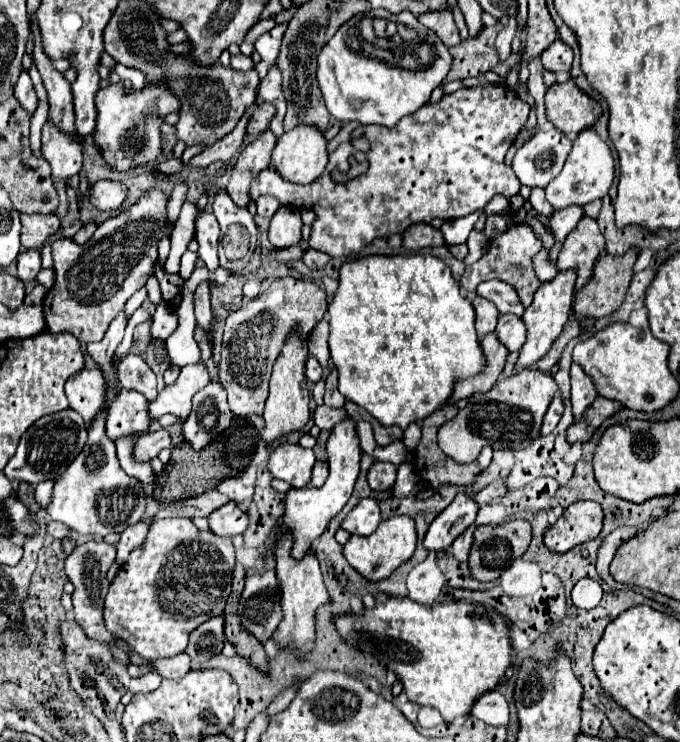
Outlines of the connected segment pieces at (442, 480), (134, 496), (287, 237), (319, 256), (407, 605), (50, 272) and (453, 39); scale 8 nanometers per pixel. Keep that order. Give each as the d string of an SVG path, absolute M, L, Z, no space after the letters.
M448 404L446 408L436 410L432 416L428 416L428 418L422 422L422 440L420 440L420 444L416 446L416 450L414 450L414 468L416 468L418 476L420 476L430 488L438 488L438 486L442 486L442 484L470 486L470 484L476 482L476 476L482 474L482 472L490 466L490 462L492 462L492 448L488 448L488 446L480 452L480 458L476 458L472 464L458 464L458 462L454 462L452 458L448 458L448 456L438 448L438 444L436 444L436 432L438 432L438 428L440 428L444 422L452 420L452 418L456 416L456 412L458 412L458 408Z
M102 412L88 428L88 444L80 456L68 466L68 470L56 480L52 490L52 500L46 512L52 520L66 524L78 534L106 536L112 532L124 532L128 526L136 524L146 508L148 498L144 496L144 486L132 476L128 476L116 458L114 442L108 440L104 430L106 412Z
M282 206L270 220L270 230L268 238L274 248L290 248L300 244L302 240L302 216L298 208L288 208Z
M308 248L302 260L304 260L304 264L306 264L308 268L312 268L312 270L322 270L322 268L328 264L330 256L328 256L328 254L324 254L324 252L320 252L320 250Z
M388 598L386 604L378 604L372 612L362 612L362 616L346 616L336 618L336 628L340 636L356 644L364 652L364 644L372 654L382 656L382 666L394 670L398 678L404 684L404 692L410 702L420 706L432 706L438 708L446 724L452 724L456 718L464 718L472 710L472 702L476 702L476 696L482 696L484 692L490 692L494 686L498 686L506 674L506 670L512 666L512 638L510 638L510 622L504 614L496 612L492 606L484 604L472 604L472 602L446 602L446 604L434 604L424 606L418 602L412 602L410 598L396 600Z
M44 268L44 270L38 274L38 278L36 278L36 282L38 282L40 286L44 286L44 290L46 290L46 292L54 286L54 280L56 280L54 268Z
M428 12L428 14L422 14L418 20L426 28L430 28L442 40L444 46L452 48L452 46L460 44L458 28L456 28L454 18L452 18L450 12Z

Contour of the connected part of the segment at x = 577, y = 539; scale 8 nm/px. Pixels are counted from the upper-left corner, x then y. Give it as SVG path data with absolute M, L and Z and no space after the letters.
M574 502L544 534L548 550L564 554L578 544L594 540L602 532L604 512L598 502Z

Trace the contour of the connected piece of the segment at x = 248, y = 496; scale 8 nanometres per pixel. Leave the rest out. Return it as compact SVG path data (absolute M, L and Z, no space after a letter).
M228 478L228 480L222 480L216 488L218 492L226 494L232 502L236 504L242 504L242 508L246 510L250 500L252 500L252 494L254 494L254 486L244 486L240 478Z

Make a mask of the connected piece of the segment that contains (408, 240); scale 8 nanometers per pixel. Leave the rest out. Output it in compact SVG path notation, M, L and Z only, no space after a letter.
M412 224L404 234L402 234L402 246L410 252L418 252L422 248L432 248L432 246L442 246L444 238L440 230L434 230L430 224Z

